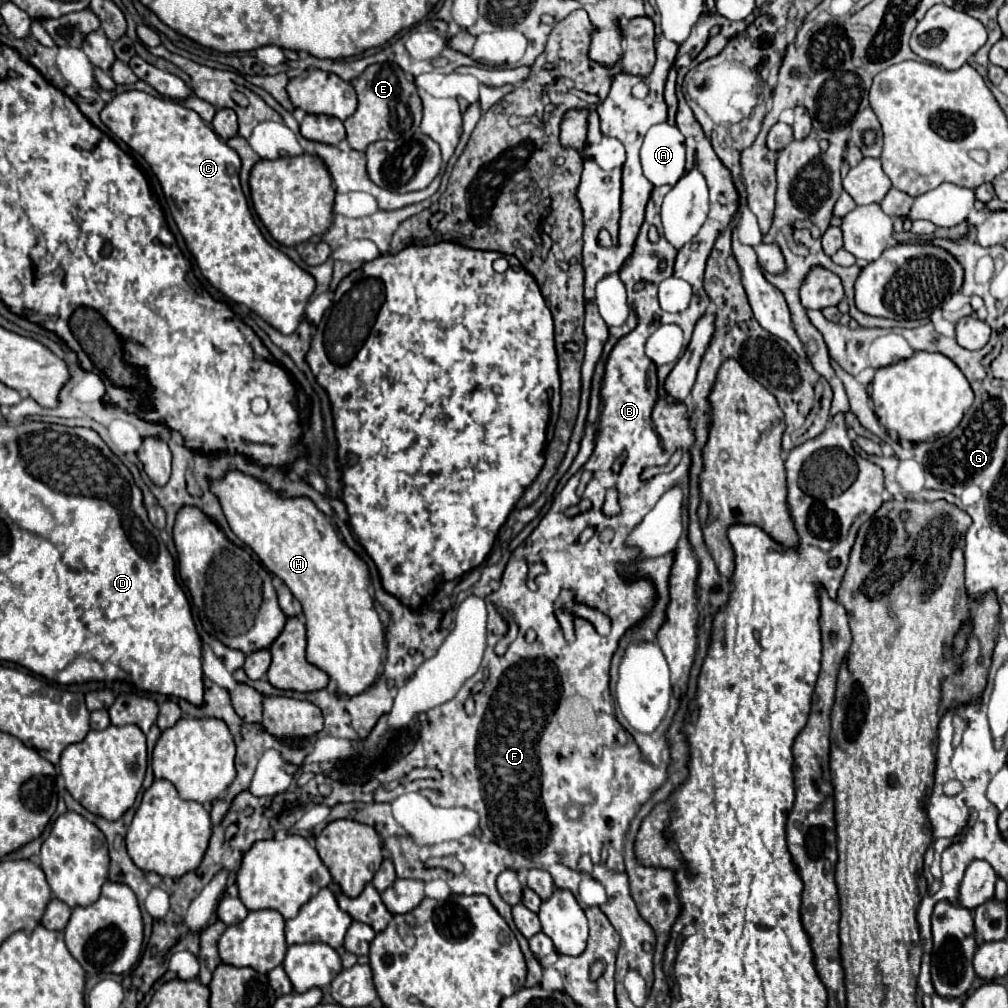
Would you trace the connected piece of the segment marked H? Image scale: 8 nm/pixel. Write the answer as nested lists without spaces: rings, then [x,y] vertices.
[[[227,471],[221,479],[209,479],[211,493],[219,499],[233,533],[249,545],[261,563],[291,589],[303,607],[307,627],[307,661],[331,675],[343,695],[359,695],[369,689],[379,677],[385,657],[385,629],[373,607],[369,593],[367,565],[343,543],[331,525],[331,519],[321,513],[309,497],[283,497],[275,493],[269,483],[255,479],[243,471]]]

